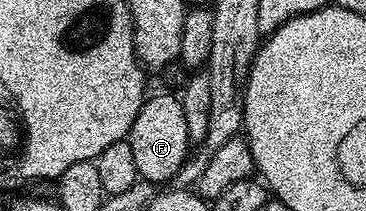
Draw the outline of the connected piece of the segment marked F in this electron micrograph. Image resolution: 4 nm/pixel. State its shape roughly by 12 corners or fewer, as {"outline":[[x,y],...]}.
{"outline":[[151,94],[132,121],[139,180],[171,182],[192,151],[177,94]]}

